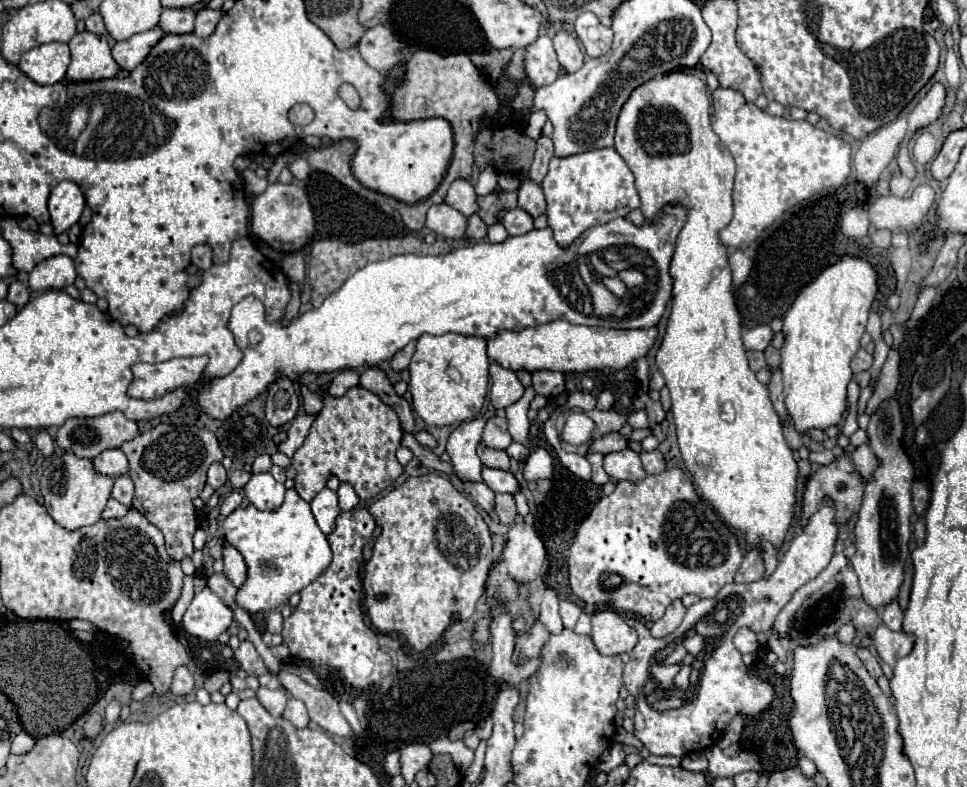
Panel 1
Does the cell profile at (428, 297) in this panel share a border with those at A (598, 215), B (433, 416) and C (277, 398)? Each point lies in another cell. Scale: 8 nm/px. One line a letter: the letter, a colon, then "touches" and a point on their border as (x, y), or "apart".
A: touches (581, 233)
B: touches (451, 332)
C: touches (283, 376)

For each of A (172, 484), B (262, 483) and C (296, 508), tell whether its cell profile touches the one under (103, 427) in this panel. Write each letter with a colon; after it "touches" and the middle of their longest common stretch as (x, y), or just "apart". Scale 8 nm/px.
A: touches (130, 439)
B: apart
C: apart

